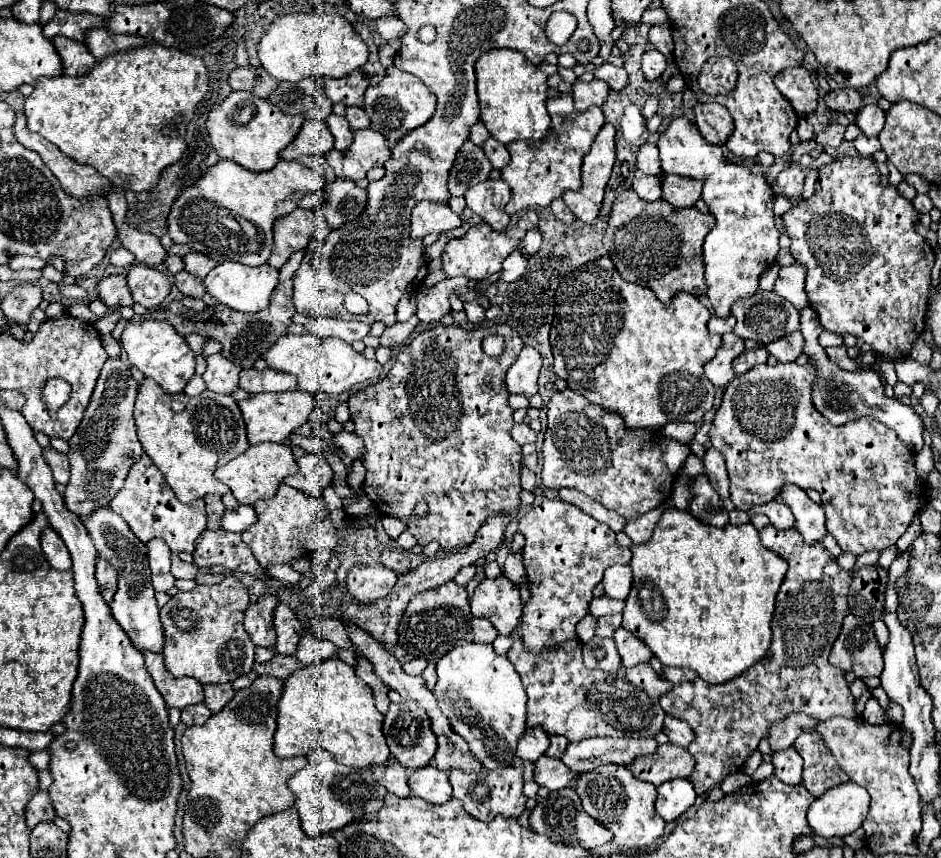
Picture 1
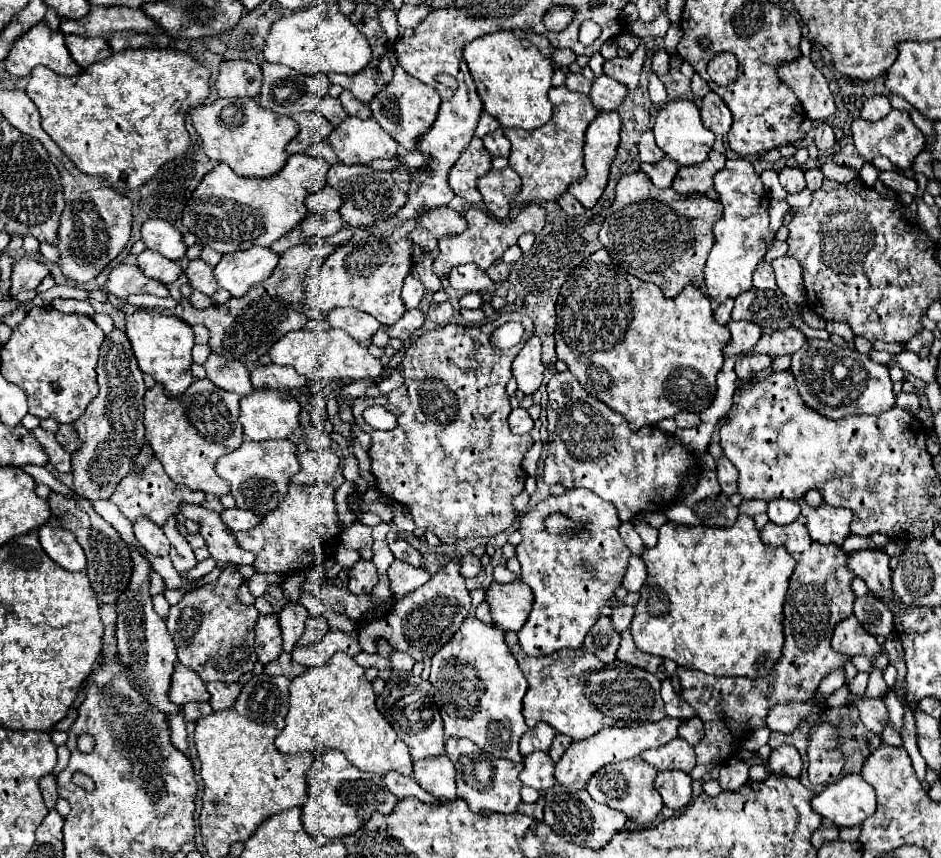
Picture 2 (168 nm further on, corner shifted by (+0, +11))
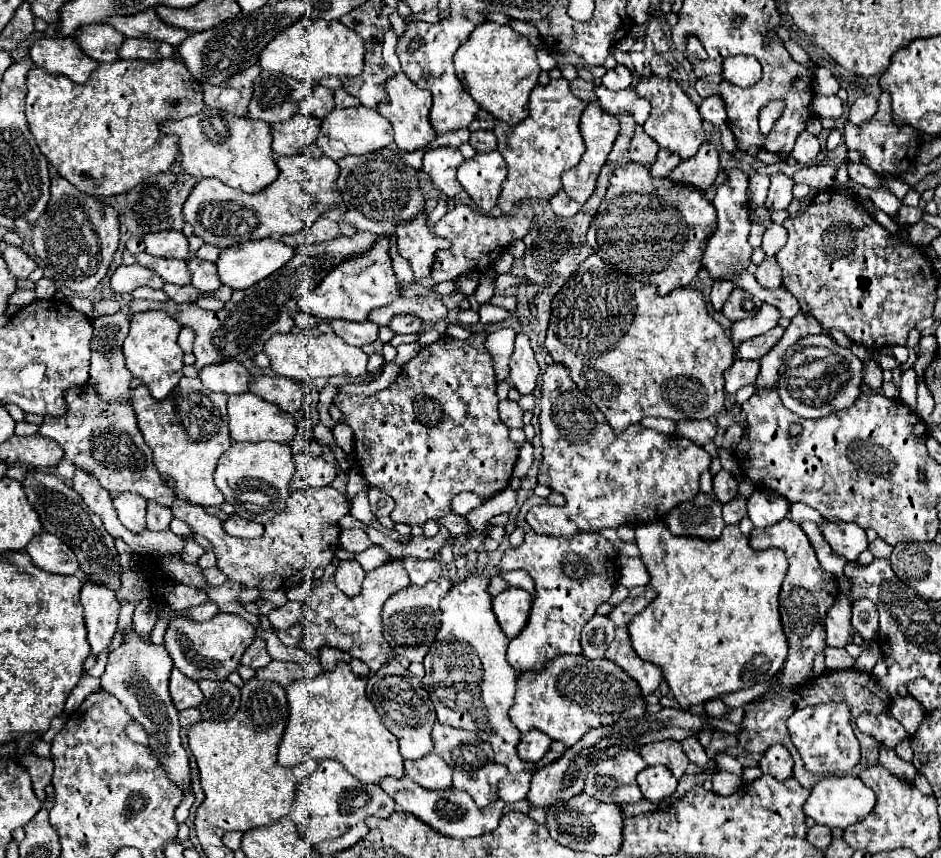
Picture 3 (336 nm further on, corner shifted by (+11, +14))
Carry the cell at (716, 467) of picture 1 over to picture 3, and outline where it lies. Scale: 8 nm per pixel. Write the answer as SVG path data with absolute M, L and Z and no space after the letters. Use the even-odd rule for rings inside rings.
M721 470L717 476L713 476L713 492L725 504L737 496L737 480L727 470Z

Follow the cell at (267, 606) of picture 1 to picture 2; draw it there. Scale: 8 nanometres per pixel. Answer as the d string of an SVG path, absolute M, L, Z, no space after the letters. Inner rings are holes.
M260 615L256 623L256 653L262 665L276 661L282 655L282 637L276 615Z

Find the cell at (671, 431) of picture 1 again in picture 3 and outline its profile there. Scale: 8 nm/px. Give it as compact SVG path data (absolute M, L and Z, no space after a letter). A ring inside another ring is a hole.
M677 420L675 424L677 424L677 430L675 430L677 436L689 438L699 446L713 440L717 432L717 428L709 420Z

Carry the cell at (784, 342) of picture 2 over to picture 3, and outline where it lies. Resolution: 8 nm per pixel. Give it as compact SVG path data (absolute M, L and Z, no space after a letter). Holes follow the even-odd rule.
M775 326L773 330L761 334L761 336L755 336L751 340L741 342L741 346L737 348L737 358L743 358L743 360L761 360L779 342L783 332L785 332L783 328Z

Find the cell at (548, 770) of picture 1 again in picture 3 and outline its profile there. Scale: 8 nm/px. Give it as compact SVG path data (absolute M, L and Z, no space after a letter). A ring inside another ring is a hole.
M523 770L523 772L517 772L517 774L507 774L501 780L501 786L499 786L499 798L505 800L507 804L513 804L517 800L527 798L531 778L533 778L531 770Z

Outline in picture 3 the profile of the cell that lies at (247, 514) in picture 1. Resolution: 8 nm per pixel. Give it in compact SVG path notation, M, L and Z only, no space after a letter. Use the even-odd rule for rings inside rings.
M233 514L223 522L223 528L227 534L237 536L237 538L259 538L263 534L263 526L257 522L243 520L241 516Z

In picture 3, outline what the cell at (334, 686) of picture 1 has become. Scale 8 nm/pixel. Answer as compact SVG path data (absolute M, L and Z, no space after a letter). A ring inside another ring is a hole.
M337 662L337 668L331 672L317 674L307 680L295 680L285 688L287 694L287 704L289 704L289 722L283 732L283 738L279 742L279 752L277 752L277 762L281 766L293 766L303 760L323 760L323 758L333 758L339 760L349 774L359 778L361 782L373 782L379 784L381 778L393 776L401 778L403 776L403 758L399 754L399 744L397 738L383 726L375 706L369 702L365 696L365 678L359 678L353 674L351 666L347 662Z

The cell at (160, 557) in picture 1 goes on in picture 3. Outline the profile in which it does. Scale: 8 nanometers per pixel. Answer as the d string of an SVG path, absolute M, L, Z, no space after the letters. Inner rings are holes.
M119 494L113 498L113 506L119 514L119 520L125 528L129 528L133 534L141 534L145 526L145 514L147 514L147 500L139 494Z

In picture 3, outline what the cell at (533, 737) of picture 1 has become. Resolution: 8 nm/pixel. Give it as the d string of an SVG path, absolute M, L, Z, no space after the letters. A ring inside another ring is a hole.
M529 730L527 734L521 734L521 742L517 746L519 758L525 762L537 762L549 750L549 744L551 740L541 734L541 730Z

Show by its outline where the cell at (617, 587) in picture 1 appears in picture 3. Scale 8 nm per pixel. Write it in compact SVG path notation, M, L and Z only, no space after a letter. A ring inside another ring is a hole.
M619 556L619 570L617 570L617 584L625 588L645 586L649 582L649 574L645 572L645 564L641 558Z

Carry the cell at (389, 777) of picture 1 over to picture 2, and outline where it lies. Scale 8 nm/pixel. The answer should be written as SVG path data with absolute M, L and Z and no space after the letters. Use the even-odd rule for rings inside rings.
M390 771L384 775L384 783L386 787L398 797L398 799L406 799L406 797L414 797L422 803L428 803L428 805L436 805L440 803L436 797L432 797L428 791L424 791L412 777L404 777L396 771Z

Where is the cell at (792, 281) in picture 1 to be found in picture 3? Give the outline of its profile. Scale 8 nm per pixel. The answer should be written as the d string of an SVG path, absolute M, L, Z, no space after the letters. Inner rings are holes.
M765 258L761 262L761 266L757 268L755 278L763 288L771 288L771 290L779 288L781 286L781 268L777 266L777 260L775 258Z

